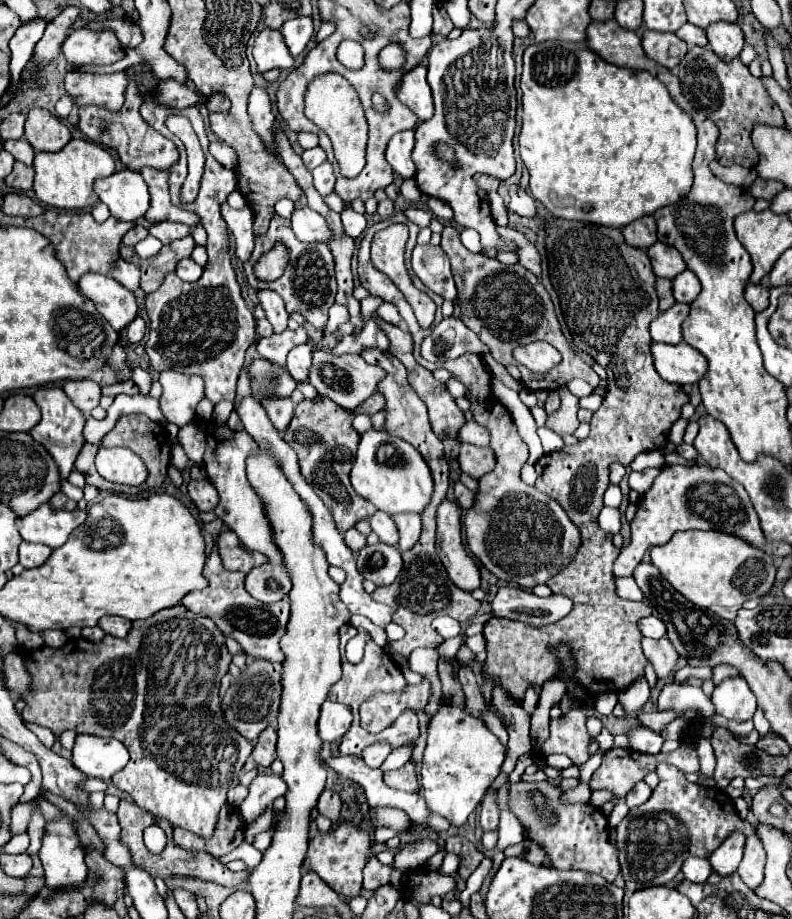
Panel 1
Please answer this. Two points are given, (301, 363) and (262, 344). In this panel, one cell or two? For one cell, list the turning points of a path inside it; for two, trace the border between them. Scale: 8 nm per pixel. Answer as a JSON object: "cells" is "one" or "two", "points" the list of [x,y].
{"cells":"two","points":[[285,365],[288,352],[291,351],[292,348],[295,348],[297,345],[308,343]]}

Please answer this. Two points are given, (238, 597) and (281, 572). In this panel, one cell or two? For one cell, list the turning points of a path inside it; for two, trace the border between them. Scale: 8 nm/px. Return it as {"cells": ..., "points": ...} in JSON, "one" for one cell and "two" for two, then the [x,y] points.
{"cells":"two","points":[[246,574],[244,580],[245,589],[260,602],[273,604],[288,596]]}

